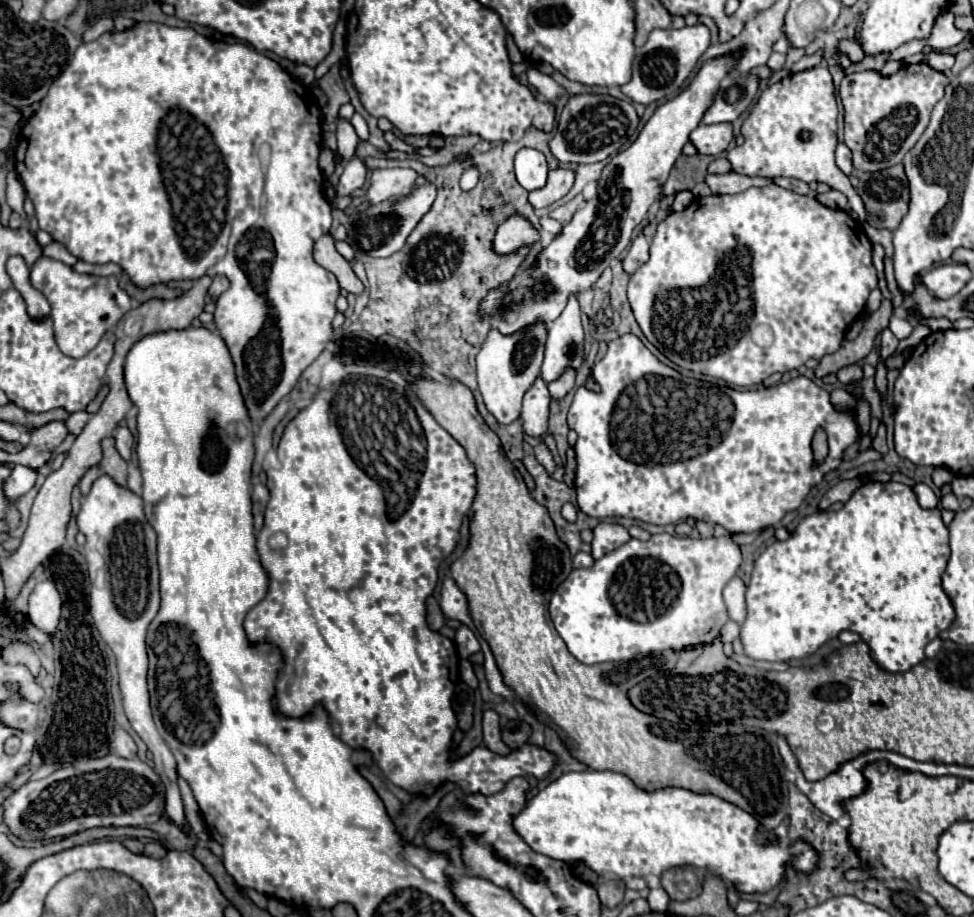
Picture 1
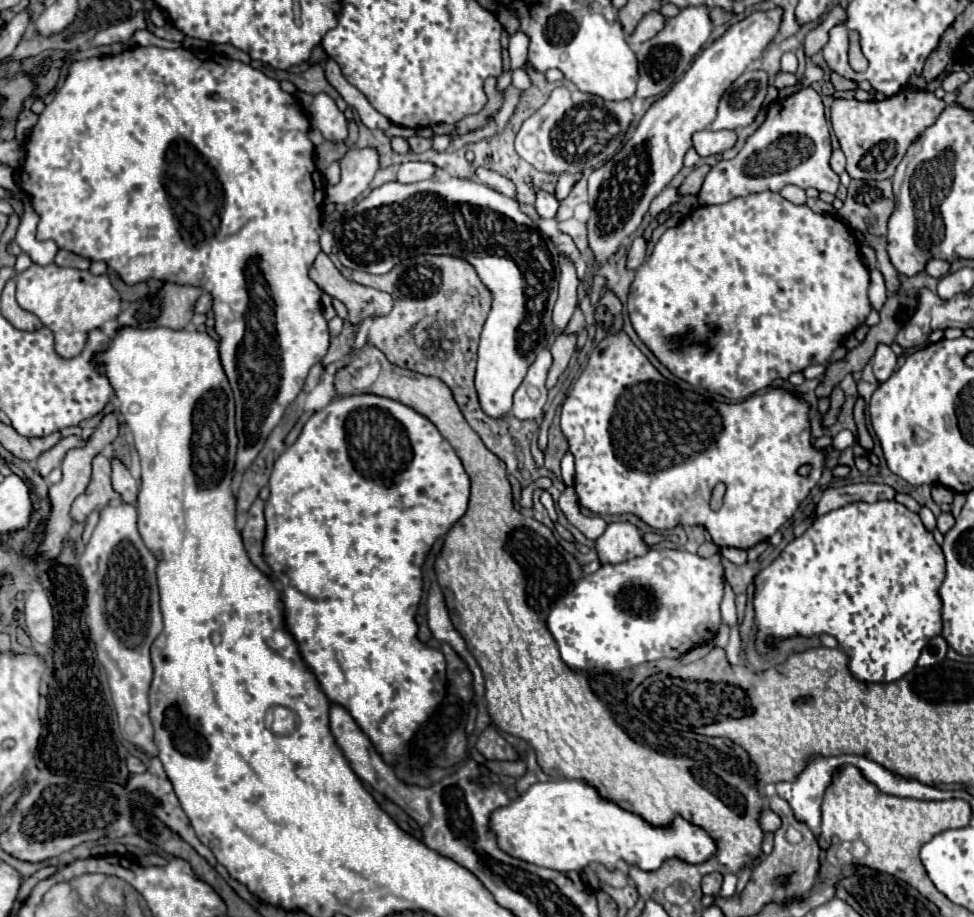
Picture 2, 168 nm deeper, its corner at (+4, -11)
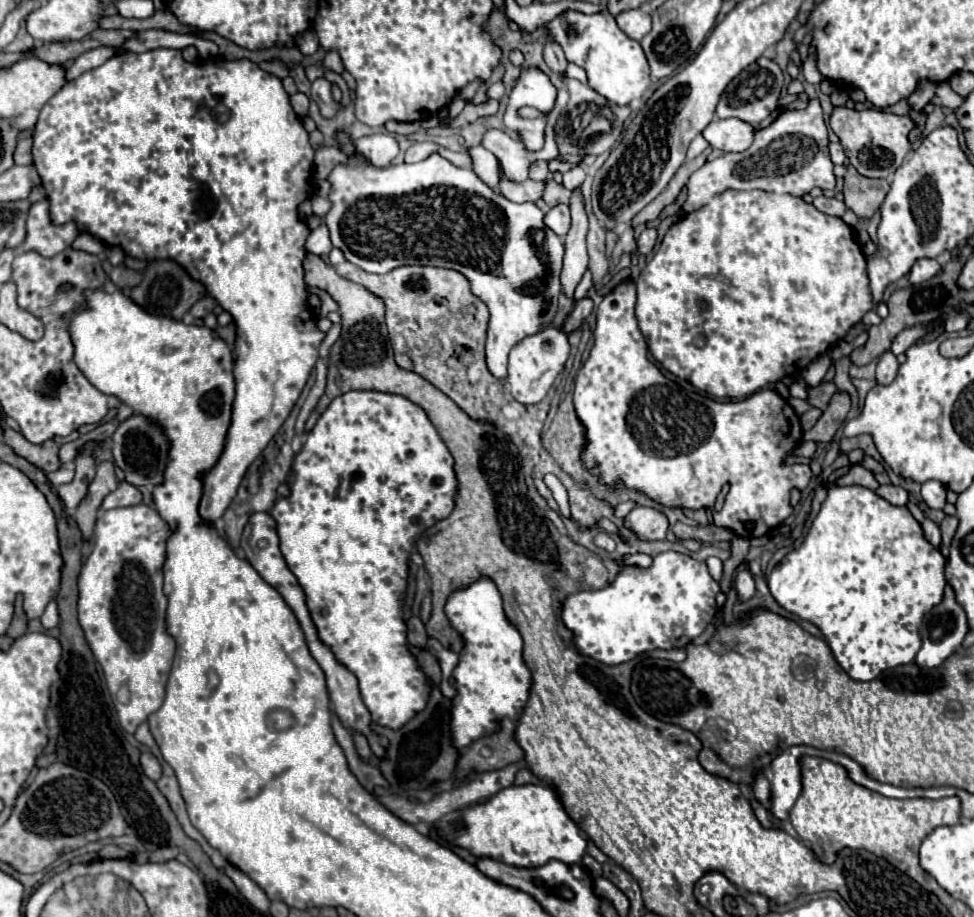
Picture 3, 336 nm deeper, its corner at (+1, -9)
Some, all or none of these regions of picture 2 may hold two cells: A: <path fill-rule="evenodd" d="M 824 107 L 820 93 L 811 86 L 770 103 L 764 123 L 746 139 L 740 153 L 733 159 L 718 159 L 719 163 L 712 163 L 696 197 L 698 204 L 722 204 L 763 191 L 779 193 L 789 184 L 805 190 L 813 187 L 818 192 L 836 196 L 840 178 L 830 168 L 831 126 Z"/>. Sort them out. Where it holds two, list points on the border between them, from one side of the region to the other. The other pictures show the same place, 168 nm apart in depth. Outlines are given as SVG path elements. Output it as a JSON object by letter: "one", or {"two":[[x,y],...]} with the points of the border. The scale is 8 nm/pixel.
{"A":"one"}

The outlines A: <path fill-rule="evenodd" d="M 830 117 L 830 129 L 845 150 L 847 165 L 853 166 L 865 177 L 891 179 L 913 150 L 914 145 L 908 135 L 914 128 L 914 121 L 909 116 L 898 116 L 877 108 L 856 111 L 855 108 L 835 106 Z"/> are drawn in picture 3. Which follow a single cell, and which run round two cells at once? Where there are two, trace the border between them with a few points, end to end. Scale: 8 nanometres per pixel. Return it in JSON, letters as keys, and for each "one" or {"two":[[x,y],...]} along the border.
{"A":"one"}

